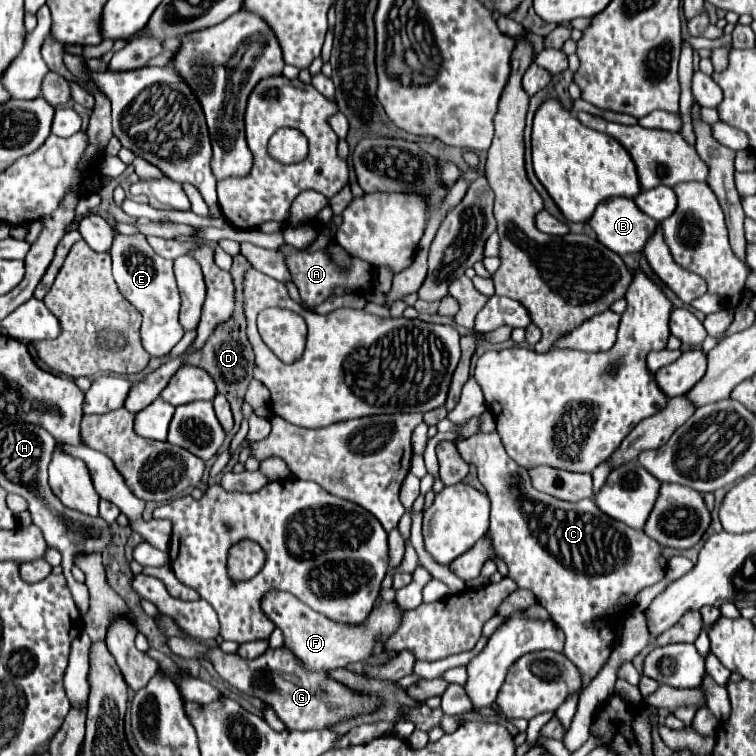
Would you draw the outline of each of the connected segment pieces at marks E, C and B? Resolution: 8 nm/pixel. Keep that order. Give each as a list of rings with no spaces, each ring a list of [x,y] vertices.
[[[114,236],[114,244],[110,248],[112,256],[112,272],[118,288],[126,296],[126,300],[142,314],[142,346],[150,356],[164,356],[168,354],[184,336],[184,330],[178,322],[180,312],[180,294],[174,282],[174,262],[158,256],[150,244],[146,242],[146,236]]]
[[[496,430],[458,440],[458,452],[478,468],[478,478],[492,502],[488,538],[494,554],[506,562],[508,576],[518,588],[530,590],[564,630],[564,654],[580,668],[588,686],[614,648],[616,624],[608,616],[620,594],[628,596],[630,606],[642,588],[664,578],[656,562],[662,546],[644,532],[602,514],[592,498],[564,502],[534,490],[528,470],[506,454]]]
[[[608,198],[606,202],[600,202],[588,224],[596,232],[598,240],[620,256],[642,252],[646,242],[658,228],[658,224],[650,216],[642,214],[642,210],[638,210],[638,206],[634,206],[634,200],[630,198]]]

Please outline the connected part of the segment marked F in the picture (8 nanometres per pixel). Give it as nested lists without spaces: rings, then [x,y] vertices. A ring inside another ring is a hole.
[[[268,592],[262,600],[264,614],[284,632],[284,646],[290,648],[310,670],[326,670],[348,666],[354,662],[366,662],[374,656],[376,640],[380,636],[382,646],[386,644],[386,638],[398,630],[398,622],[402,622],[404,610],[398,606],[396,600],[386,602],[380,600],[378,606],[370,612],[370,618],[362,622],[362,626],[346,626],[344,622],[334,622],[324,614],[318,614],[310,610],[306,604],[302,604],[298,598],[294,598],[288,592]]]

